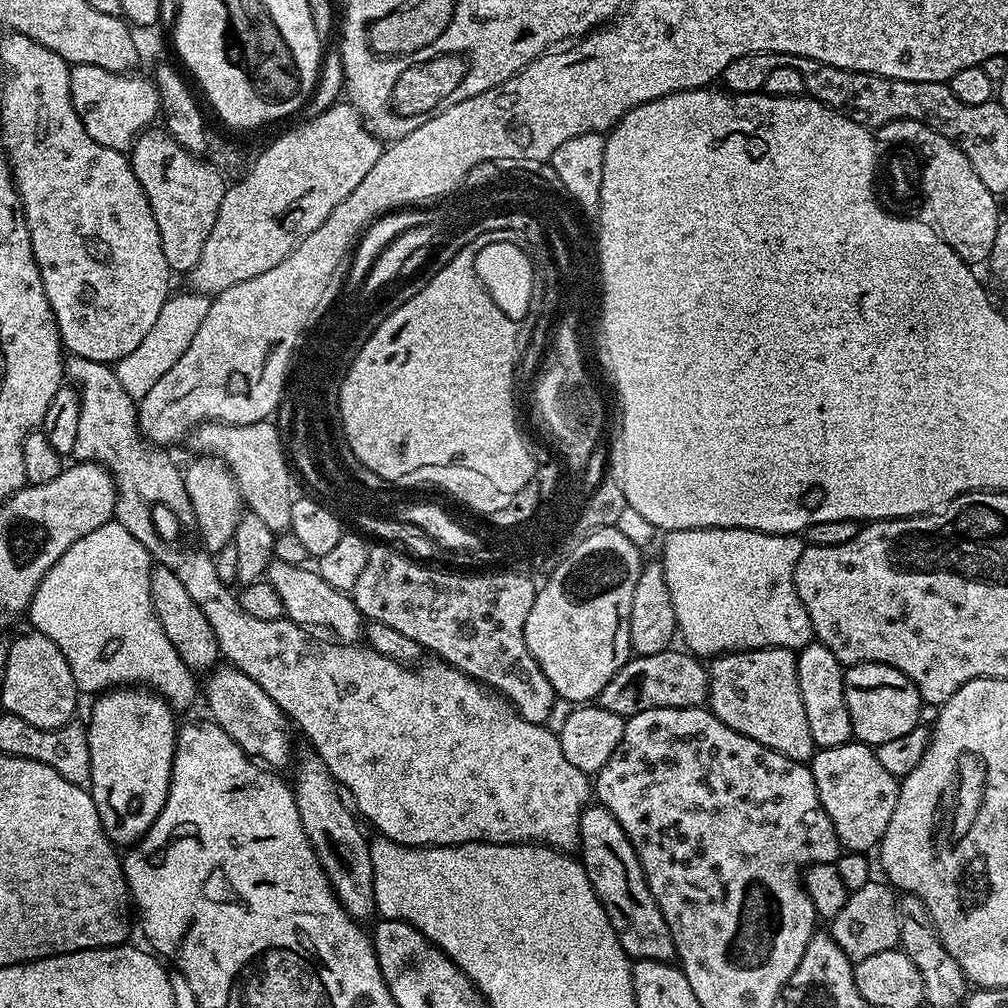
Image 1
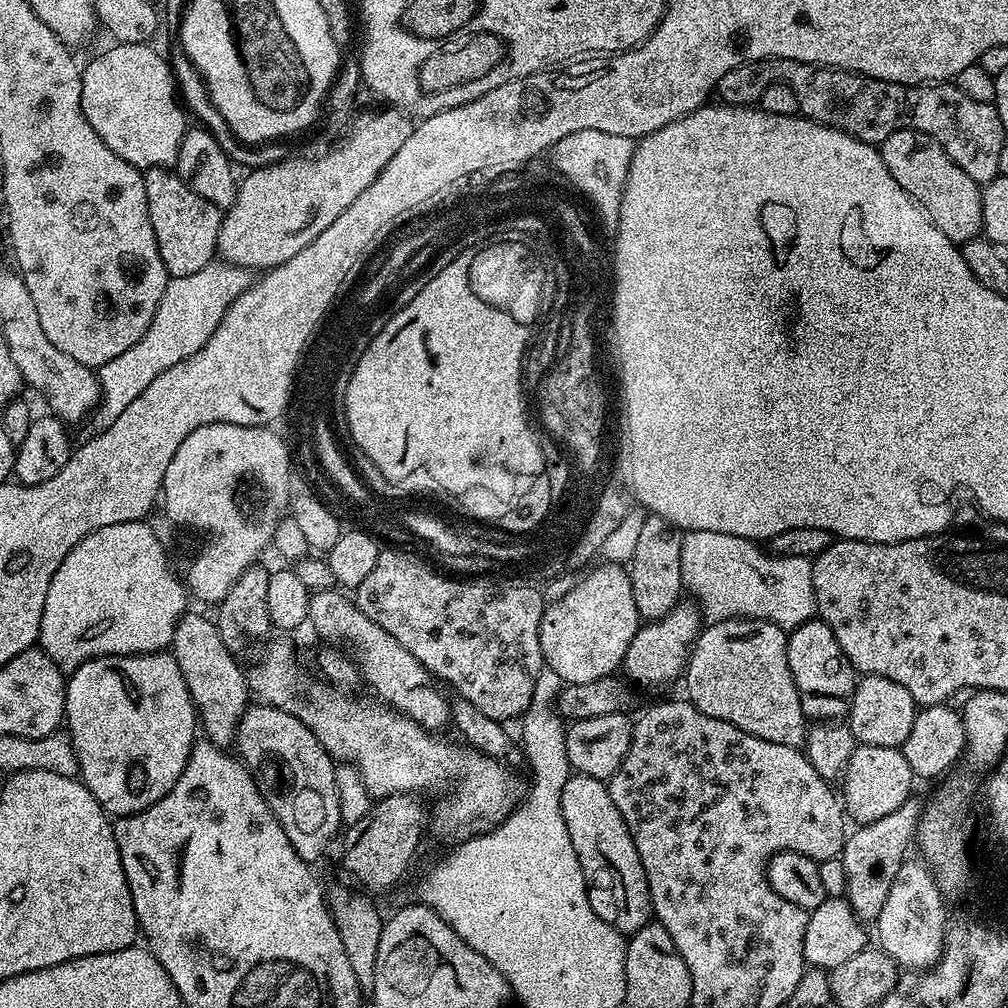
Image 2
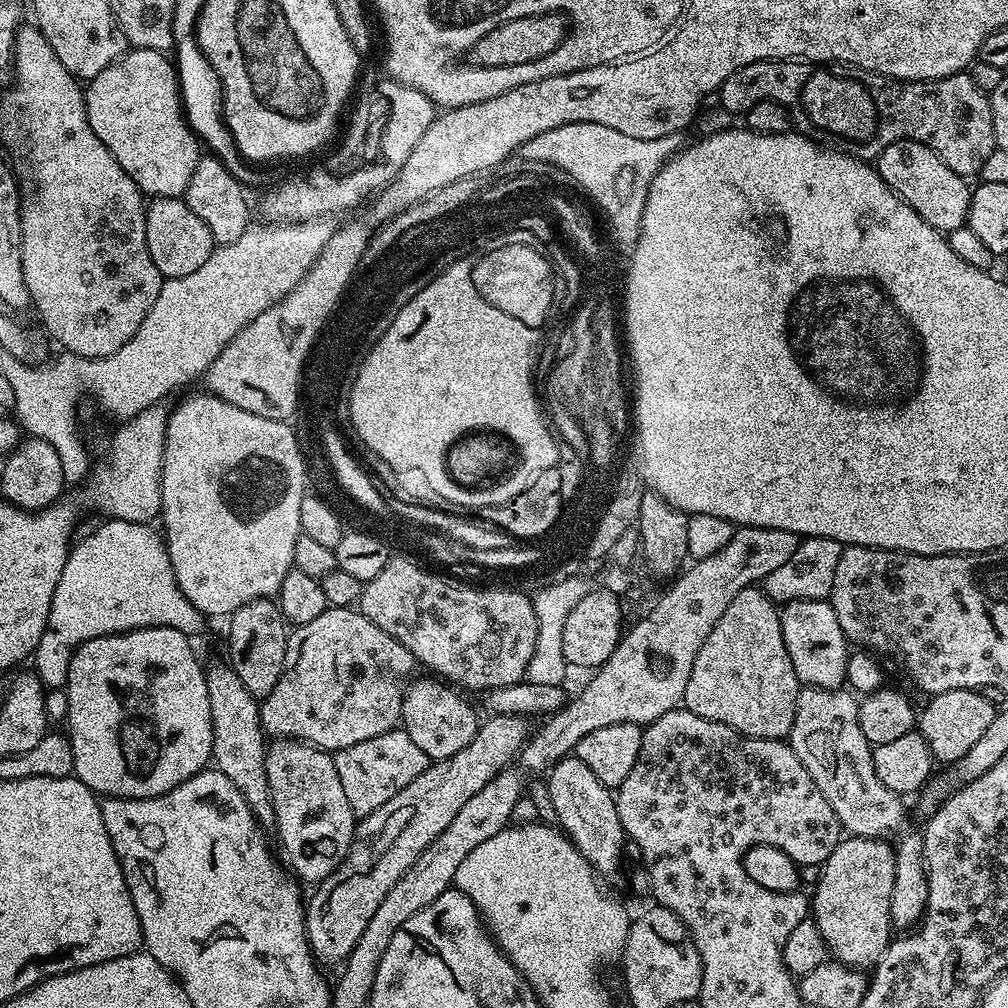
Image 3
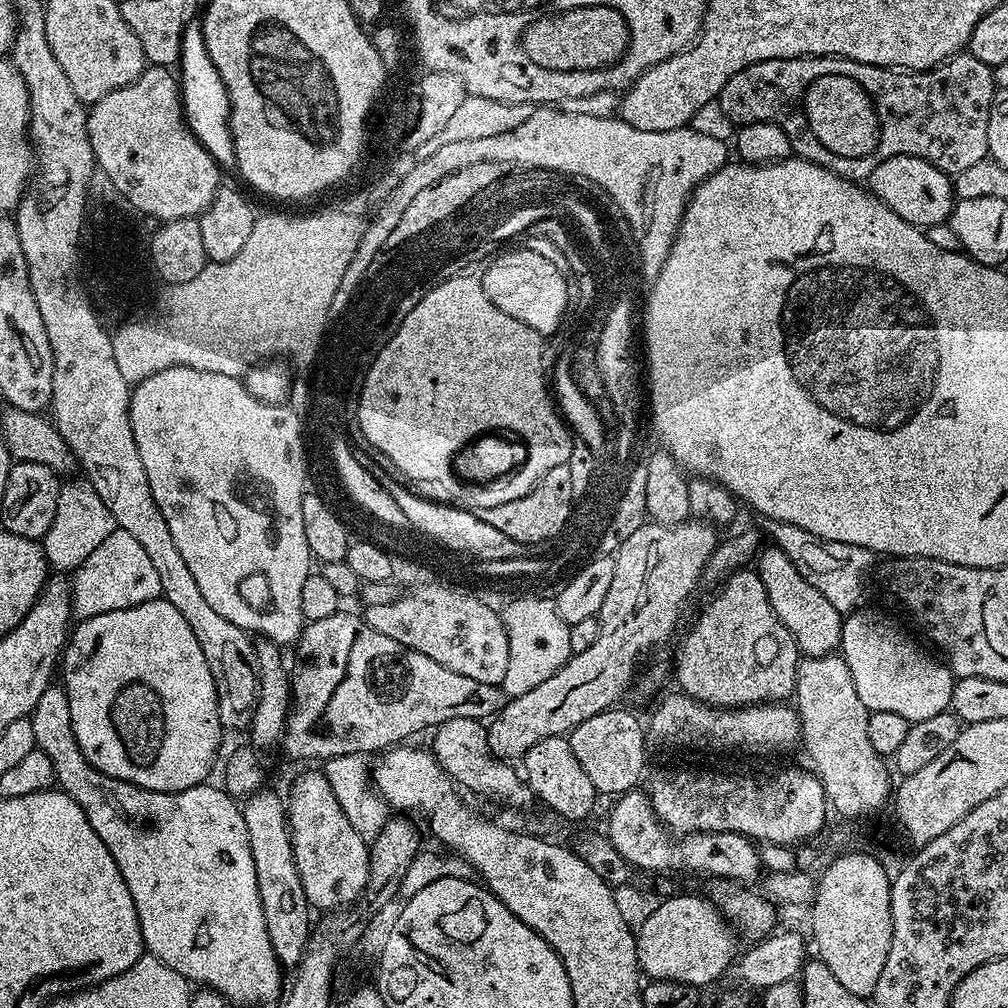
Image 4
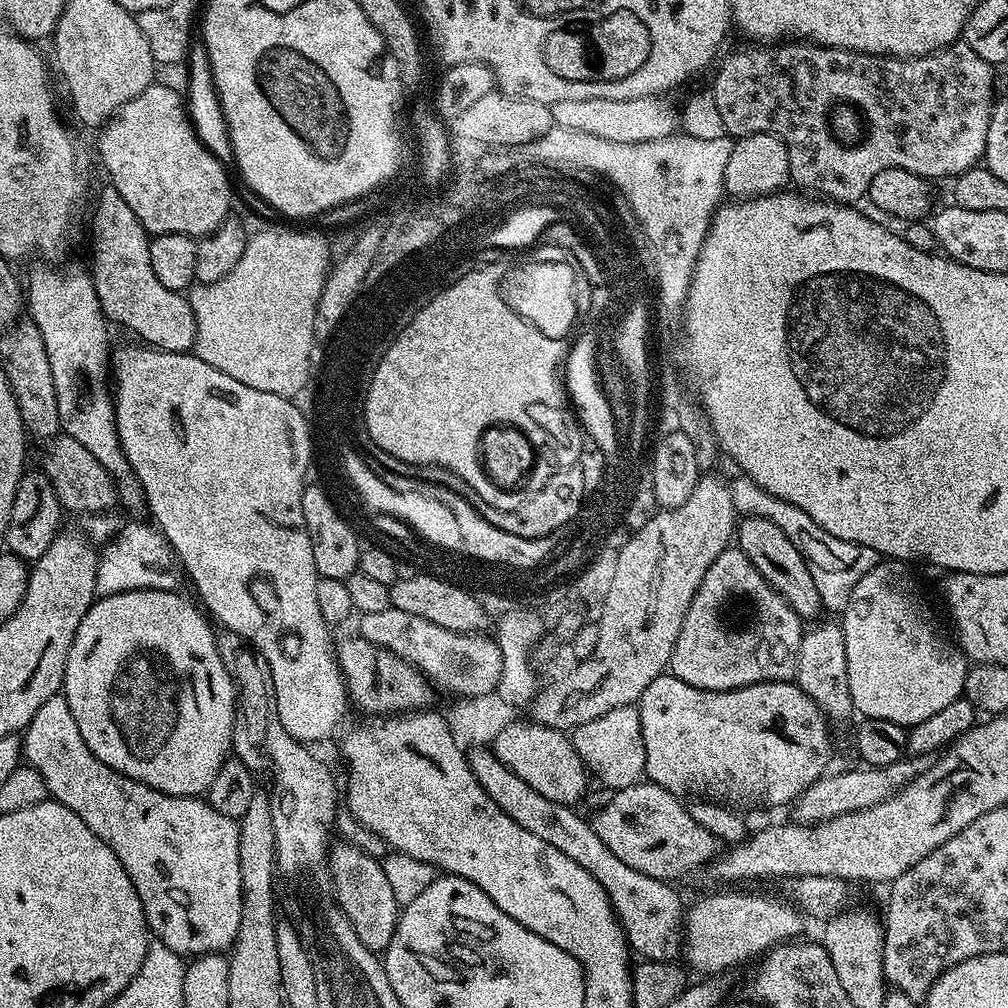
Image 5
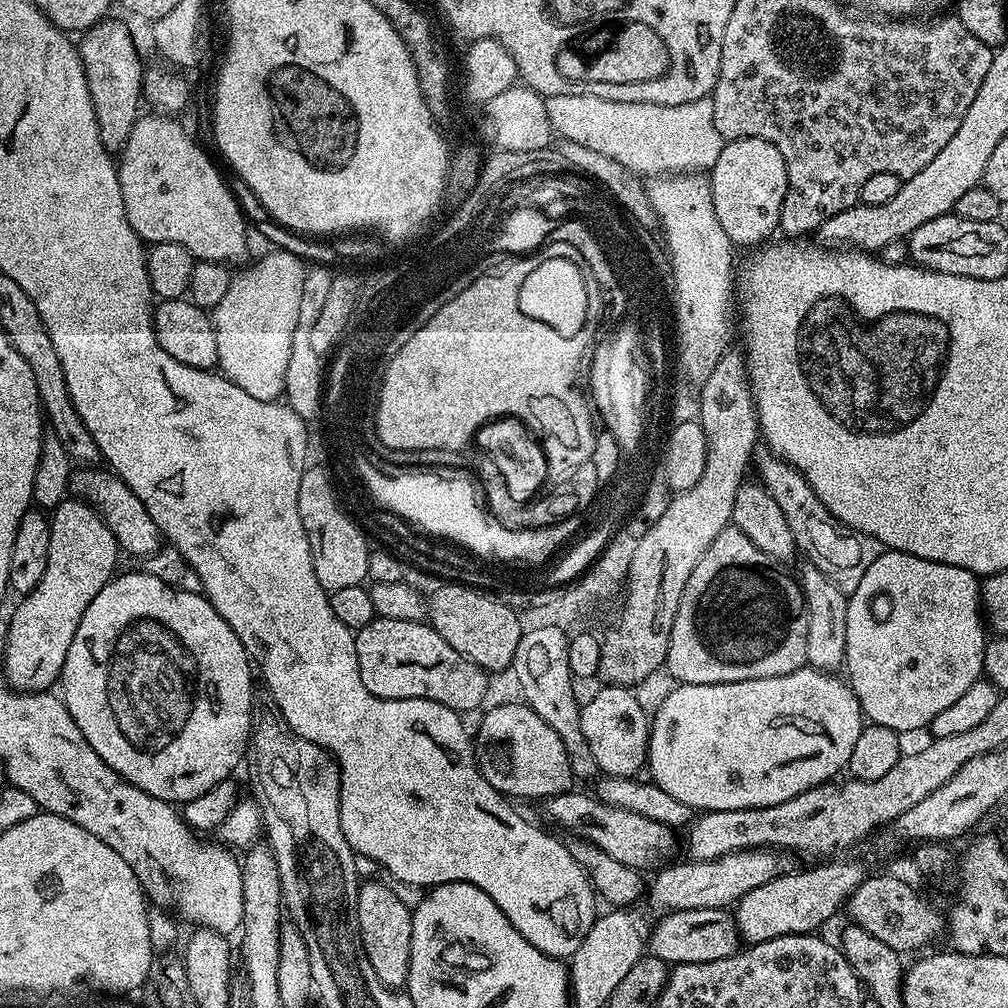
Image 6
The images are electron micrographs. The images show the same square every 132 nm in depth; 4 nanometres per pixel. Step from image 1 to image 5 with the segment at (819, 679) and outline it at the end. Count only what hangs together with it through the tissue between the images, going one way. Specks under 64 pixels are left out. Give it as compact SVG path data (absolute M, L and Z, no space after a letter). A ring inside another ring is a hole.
M771 515L748 516L739 521L734 529L734 540L741 552L754 562L758 574L766 578L766 582L789 604L800 616L801 621L812 622L822 612L822 605L818 598L818 586L814 586L814 577L806 566L802 554L798 554L798 546L782 534L782 529L774 526Z

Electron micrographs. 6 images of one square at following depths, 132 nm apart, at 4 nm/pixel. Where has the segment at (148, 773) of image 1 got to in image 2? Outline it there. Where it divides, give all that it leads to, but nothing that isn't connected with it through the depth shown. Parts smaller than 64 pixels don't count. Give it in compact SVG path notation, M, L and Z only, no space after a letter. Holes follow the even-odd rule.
M167 651L141 652L139 656L95 656L93 660L85 660L82 666L78 666L67 677L64 690L64 715L66 731L72 737L72 745L78 754L79 779L112 818L134 816L137 812L144 812L150 806L154 806L154 802L161 800L178 782L182 770L186 770L186 762L192 753L192 745L198 740L196 703L192 701L192 695L186 686L186 678L182 670L178 670L178 662Z

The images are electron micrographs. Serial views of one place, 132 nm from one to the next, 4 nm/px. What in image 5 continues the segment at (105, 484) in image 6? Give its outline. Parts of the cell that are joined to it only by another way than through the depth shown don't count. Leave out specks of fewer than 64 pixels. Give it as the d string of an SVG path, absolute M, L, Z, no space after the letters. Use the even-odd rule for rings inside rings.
M61 434L47 441L45 448L48 449L44 452L42 470L50 478L65 513L91 514L117 507L116 484L112 481L111 474L106 466L102 466L102 462L98 462L98 458L94 458L94 454L90 454L90 450L86 450L86 446L81 446L75 438Z

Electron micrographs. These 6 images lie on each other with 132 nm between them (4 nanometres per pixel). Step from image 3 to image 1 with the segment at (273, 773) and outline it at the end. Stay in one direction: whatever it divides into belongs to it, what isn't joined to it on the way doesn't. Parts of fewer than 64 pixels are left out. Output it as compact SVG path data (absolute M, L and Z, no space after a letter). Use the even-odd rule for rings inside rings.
M231 666L211 669L208 678L209 680L205 684L203 681L202 684L202 700L204 696L205 702L208 703L208 712L212 715L209 716L211 723L226 730L226 734L230 734L230 738L234 738L234 742L242 746L247 756L263 762L269 769L284 770L280 768L286 767L287 764L289 767L294 756L292 744L288 741L290 721L274 702L274 698L270 698L270 694L266 694L266 690L262 690L262 686L254 682L254 678Z

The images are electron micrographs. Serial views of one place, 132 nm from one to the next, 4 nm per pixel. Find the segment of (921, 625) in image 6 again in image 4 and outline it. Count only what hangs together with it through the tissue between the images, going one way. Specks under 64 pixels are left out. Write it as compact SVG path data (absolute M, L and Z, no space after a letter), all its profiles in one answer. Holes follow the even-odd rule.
M857 607L843 617L839 646L846 666L850 666L850 678L854 678L854 690L858 690L862 706L866 706L869 712L887 710L902 714L902 718L912 724L922 722L926 718L934 718L934 714L949 711L954 677L947 663L943 659L935 660L934 657L927 656L886 613L864 607Z

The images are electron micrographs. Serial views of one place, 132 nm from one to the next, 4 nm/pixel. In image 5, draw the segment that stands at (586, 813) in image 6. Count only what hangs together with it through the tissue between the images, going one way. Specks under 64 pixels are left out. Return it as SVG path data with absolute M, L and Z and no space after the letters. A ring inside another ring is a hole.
M640 780L628 787L617 789L613 796L592 820L595 832L618 858L622 859L625 869L654 878L656 880L676 880L691 872L703 869L721 855L722 844L714 834L694 822L682 803L681 797L649 780Z

